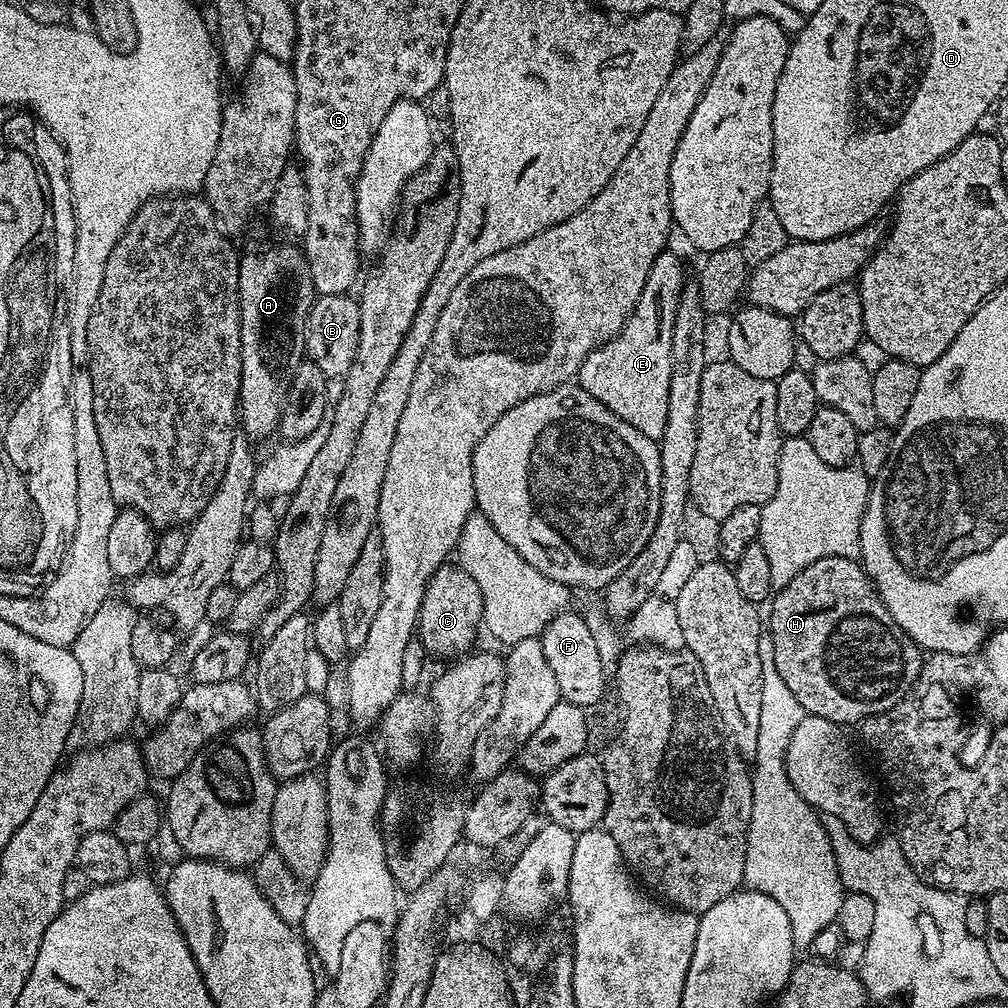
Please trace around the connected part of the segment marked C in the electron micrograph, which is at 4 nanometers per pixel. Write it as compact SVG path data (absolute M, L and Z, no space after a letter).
M445 562L430 578L426 586L426 592L422 598L420 607L420 623L418 625L418 639L424 645L425 653L436 656L452 656L459 658L473 651L472 643L476 640L476 631L479 633L484 619L484 607L482 606L482 590L478 590L478 582L466 574L466 570L461 568L459 563Z

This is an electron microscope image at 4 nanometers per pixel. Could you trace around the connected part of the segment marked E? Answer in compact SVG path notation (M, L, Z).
M671 250L654 258L646 286L620 333L613 340L596 348L582 362L578 383L602 406L606 406L622 422L630 422L634 430L646 438L659 441L666 427L666 409L670 399L670 330L674 330L674 314L682 294L686 277L684 264Z

